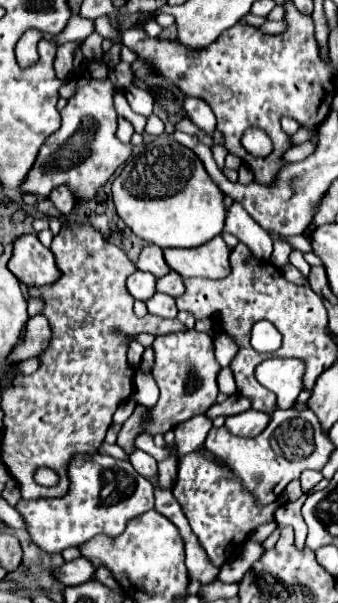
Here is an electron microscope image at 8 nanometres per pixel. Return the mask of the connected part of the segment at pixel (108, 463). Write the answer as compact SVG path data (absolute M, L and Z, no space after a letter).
M107 454L75 456L69 466L71 486L63 498L21 500L17 512L27 522L27 532L33 542L45 552L61 552L69 546L79 546L97 534L117 536L127 520L153 508L151 482L135 472L129 462L115 460Z

